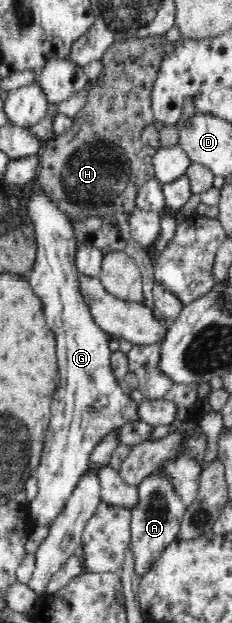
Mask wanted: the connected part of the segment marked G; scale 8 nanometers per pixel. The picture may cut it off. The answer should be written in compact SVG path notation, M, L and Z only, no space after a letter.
M33 194L27 200L25 208L33 232L36 235L37 253L31 271L27 279L32 285L33 292L41 300L44 315L48 327L55 335L55 354L58 362L58 378L56 379L56 390L53 395L50 408L51 418L47 432L45 432L44 447L40 464L37 468L37 485L39 487L37 498L29 506L29 515L34 525L41 528L49 528L59 516L71 494L77 488L83 475L90 468L89 457L93 454L95 447L123 424L137 421L136 395L125 395L118 385L118 378L114 375L111 367L111 350L109 341L111 336L101 330L92 317L90 306L86 303L78 280L78 268L76 267L77 237L73 230L70 218L53 203L45 194Z

